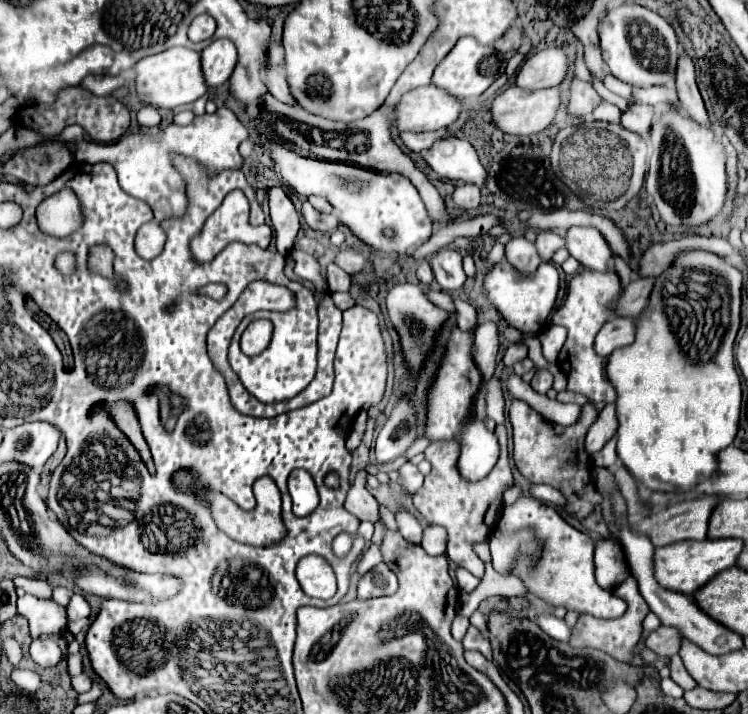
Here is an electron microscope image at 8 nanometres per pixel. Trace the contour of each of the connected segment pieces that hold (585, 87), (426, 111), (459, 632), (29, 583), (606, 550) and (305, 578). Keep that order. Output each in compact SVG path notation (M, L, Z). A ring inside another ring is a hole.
M577 76L571 80L571 84L569 84L569 102L567 102L567 114L569 116L585 118L601 102L603 102L603 98L593 90L593 86L589 82L579 80Z
M429 84L401 96L401 100L395 104L395 126L397 130L411 132L439 130L453 124L461 110L461 100Z
M457 614L455 620L453 620L453 638L461 642L463 636L465 636L465 632L467 632L467 626L469 626L469 620L465 616Z
M17 577L15 580L15 586L17 588L21 587L26 592L32 593L34 596L42 599L51 598L52 588L50 584L46 581L40 579L28 578L28 577Z
M611 538L599 540L595 548L595 576L605 590L615 590L627 576L629 568L619 546Z
M307 556L299 562L297 580L313 598L331 598L337 592L333 568L325 558L319 556Z

